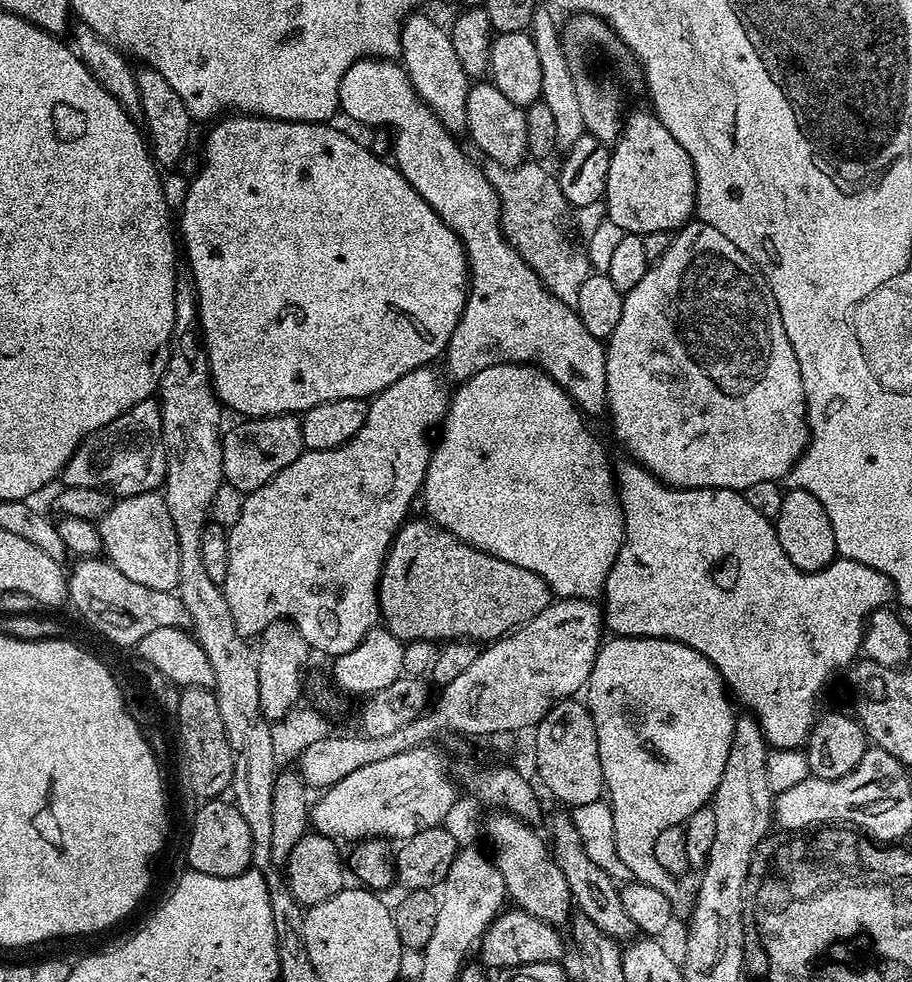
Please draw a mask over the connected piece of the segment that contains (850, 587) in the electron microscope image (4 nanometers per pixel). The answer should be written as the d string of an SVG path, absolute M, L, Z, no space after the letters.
M627 462L621 468L617 467L614 472L614 483L616 486L616 495L620 497L620 509L624 511L624 541L618 550L618 558L614 558L614 566L610 566L610 574L606 574L606 582L602 589L602 609L603 609L603 627L607 629L613 637L617 636L653 636L654 638L662 638L663 640L673 640L674 642L682 642L686 646L690 646L694 650L698 650L698 654L702 654L709 662L718 670L718 674L724 679L724 687L734 697L737 705L745 704L747 711L759 720L765 738L768 739L769 745L773 749L777 748L800 748L808 739L808 733L812 730L812 725L818 719L818 711L816 712L816 699L824 692L824 687L832 680L832 675L841 668L847 669L861 655L862 645L864 642L864 622L867 620L874 610L891 605L894 600L894 581L889 576L882 574L878 570L874 570L870 566L866 566L862 562L833 562L827 564L822 570L817 572L803 572L798 570L798 566L794 566L794 562L790 562L790 558L786 558L786 550L782 550L782 542L778 542L778 534L773 521L767 520L762 514L758 514L758 510L748 510L747 504L744 503L743 491L735 488L670 488L667 484L660 483L658 477L653 476L646 468L641 468L635 462Z

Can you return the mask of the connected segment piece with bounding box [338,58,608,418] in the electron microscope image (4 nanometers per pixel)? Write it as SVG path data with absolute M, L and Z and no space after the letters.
M379 58L356 60L346 70L346 74L342 74L338 98L339 111L345 112L350 119L360 124L369 124L372 128L379 124L389 128L384 130L392 135L390 152L396 155L396 169L464 243L464 250L468 253L468 297L458 326L448 343L446 361L449 374L456 382L463 382L478 374L478 370L486 370L505 362L539 366L552 377L555 384L562 386L562 390L585 417L591 418L599 412L603 413L608 402L605 345L594 338L586 326L582 326L582 318L578 318L575 307L548 291L536 271L520 257L514 246L508 244L508 239L500 229L500 199L486 178L483 167L479 163L476 165L460 149L456 141L459 139L448 132L446 126L442 126L442 122L438 122L435 114L424 105L403 67L399 63Z

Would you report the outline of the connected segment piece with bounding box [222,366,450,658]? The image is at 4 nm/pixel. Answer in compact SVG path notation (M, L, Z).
M425 366L414 370L410 374L406 374L402 378L398 378L398 382L394 382L390 386L386 386L386 390L382 390L379 396L371 397L368 405L368 417L362 426L362 430L358 430L358 434L354 434L354 438L350 438L342 446L331 448L330 450L318 450L317 452L305 450L300 453L298 458L294 458L294 462L290 462L290 466L286 466L286 470L282 470L274 478L270 478L270 482L266 482L266 486L262 486L258 490L247 493L243 497L244 505L240 508L240 513L236 516L236 521L230 524L228 528L228 545L230 546L230 566L226 566L226 578L223 582L224 597L230 606L230 618L234 618L234 626L238 630L238 634L245 638L254 638L266 630L266 626L270 626L276 620L286 620L296 625L296 628L302 634L302 638L306 638L309 649L313 653L325 652L328 658L335 658L337 656L344 656L350 650L354 650L354 646L358 646L358 642L362 642L362 638L366 638L366 634L377 623L380 615L380 599L378 598L378 590L380 589L380 571L384 569L384 557L388 555L388 548L392 544L392 537L396 535L397 528L404 523L406 517L409 515L408 507L412 504L412 499L421 495L424 487L424 479L426 478L426 470L428 463L432 457L432 449L434 447L434 430L439 429L444 423L444 417L448 415L448 405L450 403L449 389L444 389L444 384L440 381L440 376L435 372L435 367Z

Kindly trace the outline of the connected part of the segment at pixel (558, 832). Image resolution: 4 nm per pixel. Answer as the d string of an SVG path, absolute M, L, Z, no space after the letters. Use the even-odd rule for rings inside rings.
M567 811L560 812L552 820L552 840L550 836L550 851L552 860L566 874L566 886L570 886L572 903L578 909L579 915L590 918L598 930L602 930L610 938L618 942L628 942L637 935L636 924L626 914L622 906L622 898L617 881L613 880L602 866L590 862L590 854L586 854L586 846L582 846L582 838L578 834L578 826L574 826L571 815Z

